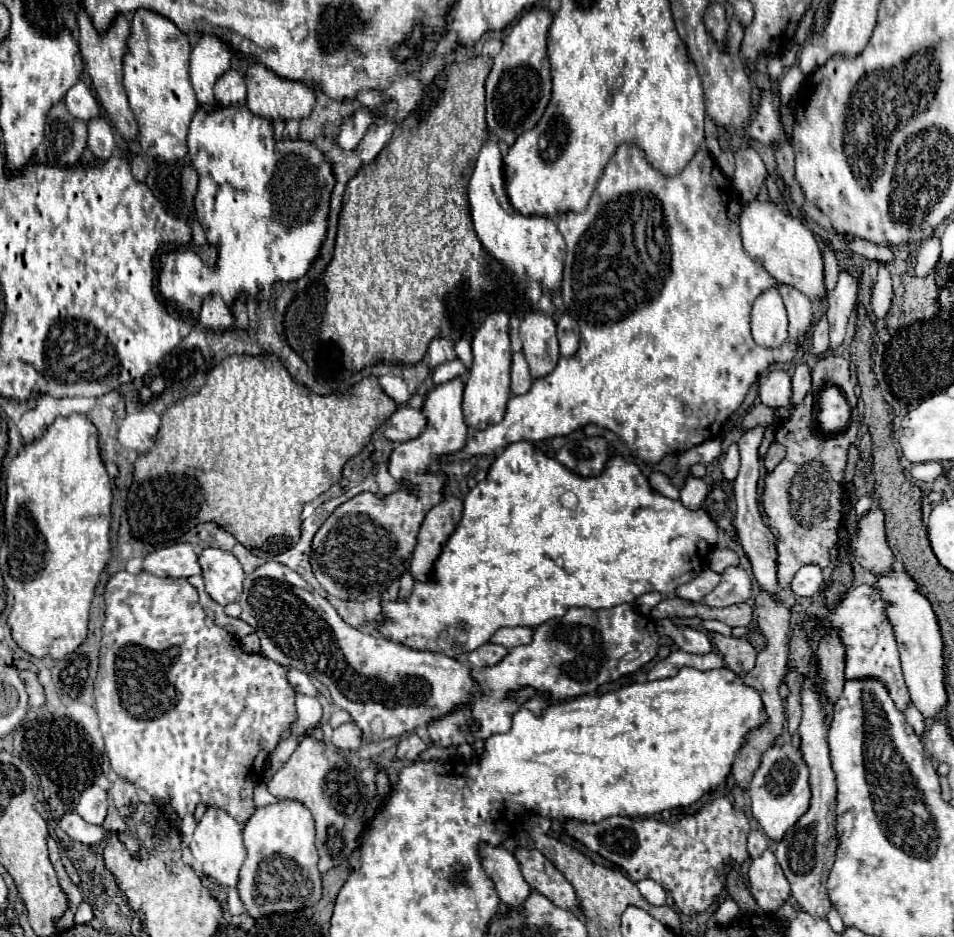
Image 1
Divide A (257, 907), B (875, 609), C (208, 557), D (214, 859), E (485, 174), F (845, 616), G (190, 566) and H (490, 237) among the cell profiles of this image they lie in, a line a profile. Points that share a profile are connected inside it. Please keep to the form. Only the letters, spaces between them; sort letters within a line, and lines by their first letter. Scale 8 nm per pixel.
A
B F
C
D
E H
G

